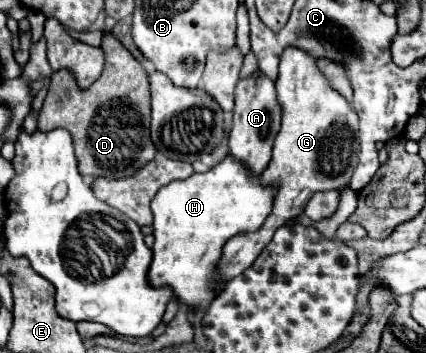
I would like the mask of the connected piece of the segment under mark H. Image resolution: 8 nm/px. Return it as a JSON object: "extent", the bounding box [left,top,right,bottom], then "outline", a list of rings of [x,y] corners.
{"extent":[149,155,273,309],"outline":[[[227,155],[217,167],[205,173],[193,173],[189,179],[165,185],[153,199],[153,261],[149,265],[149,285],[169,287],[173,297],[197,309],[201,303],[211,303],[223,289],[217,265],[223,255],[223,245],[239,235],[261,227],[271,213],[273,187],[263,187],[259,177],[251,177],[247,167]]]}

